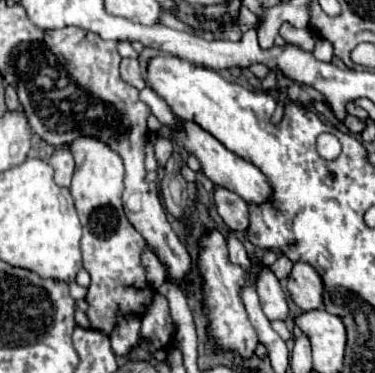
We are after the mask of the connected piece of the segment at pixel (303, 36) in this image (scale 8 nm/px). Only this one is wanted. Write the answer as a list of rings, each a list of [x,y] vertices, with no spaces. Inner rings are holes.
[[[283,24],[281,30],[279,30],[279,34],[285,38],[285,42],[295,44],[295,46],[301,46],[301,48],[305,48],[307,52],[313,50],[315,40],[317,40],[317,38],[313,36],[313,32],[309,32],[309,30],[297,30],[297,28],[293,28],[291,24]]]

